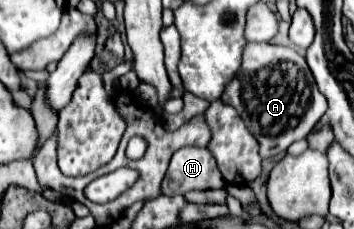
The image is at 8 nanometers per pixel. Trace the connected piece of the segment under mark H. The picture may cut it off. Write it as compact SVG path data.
M187 146L173 154L163 180L163 194L187 194L191 190L225 188L225 180L207 148Z

